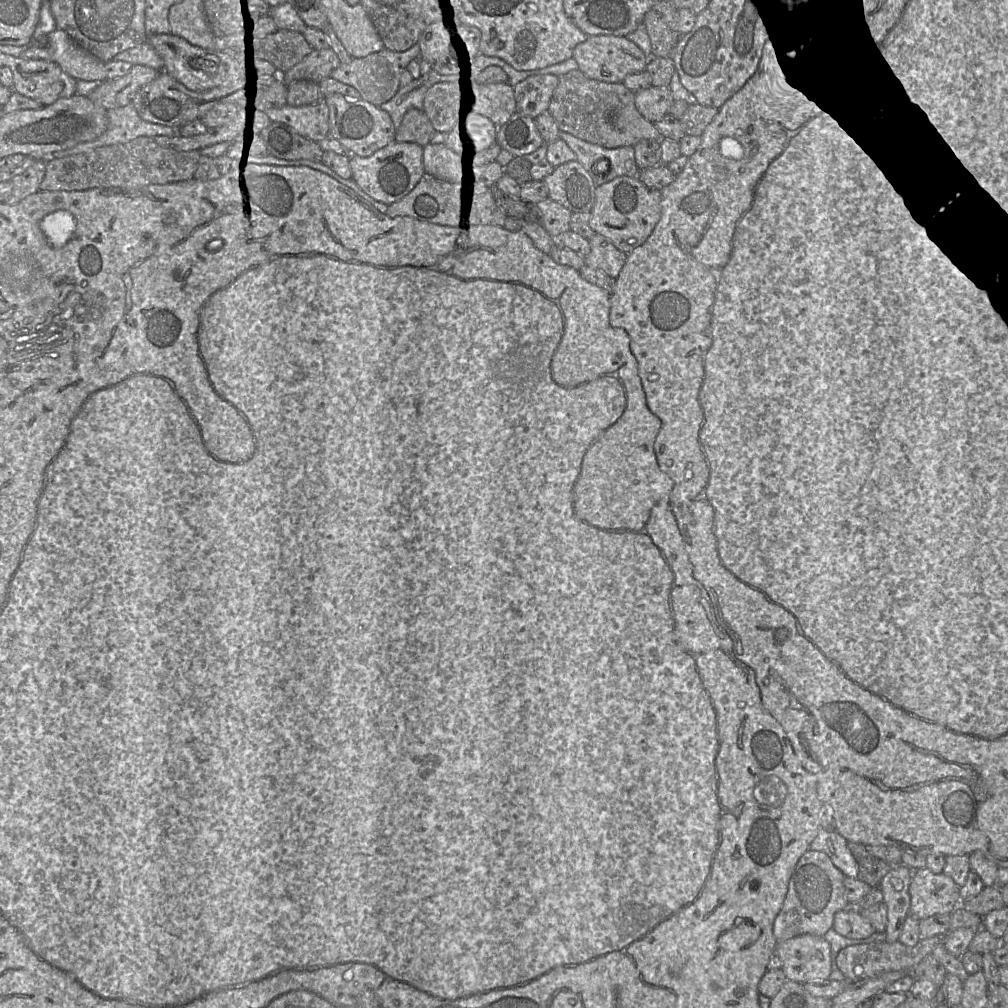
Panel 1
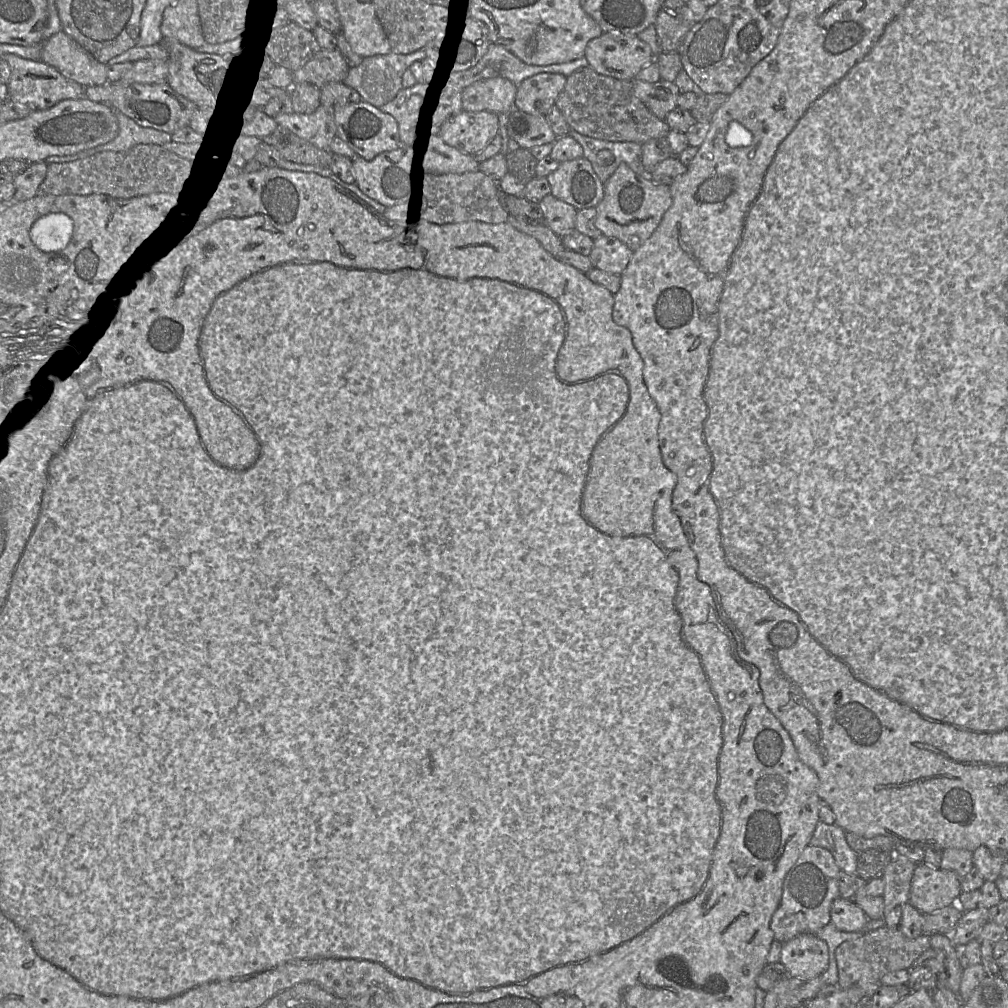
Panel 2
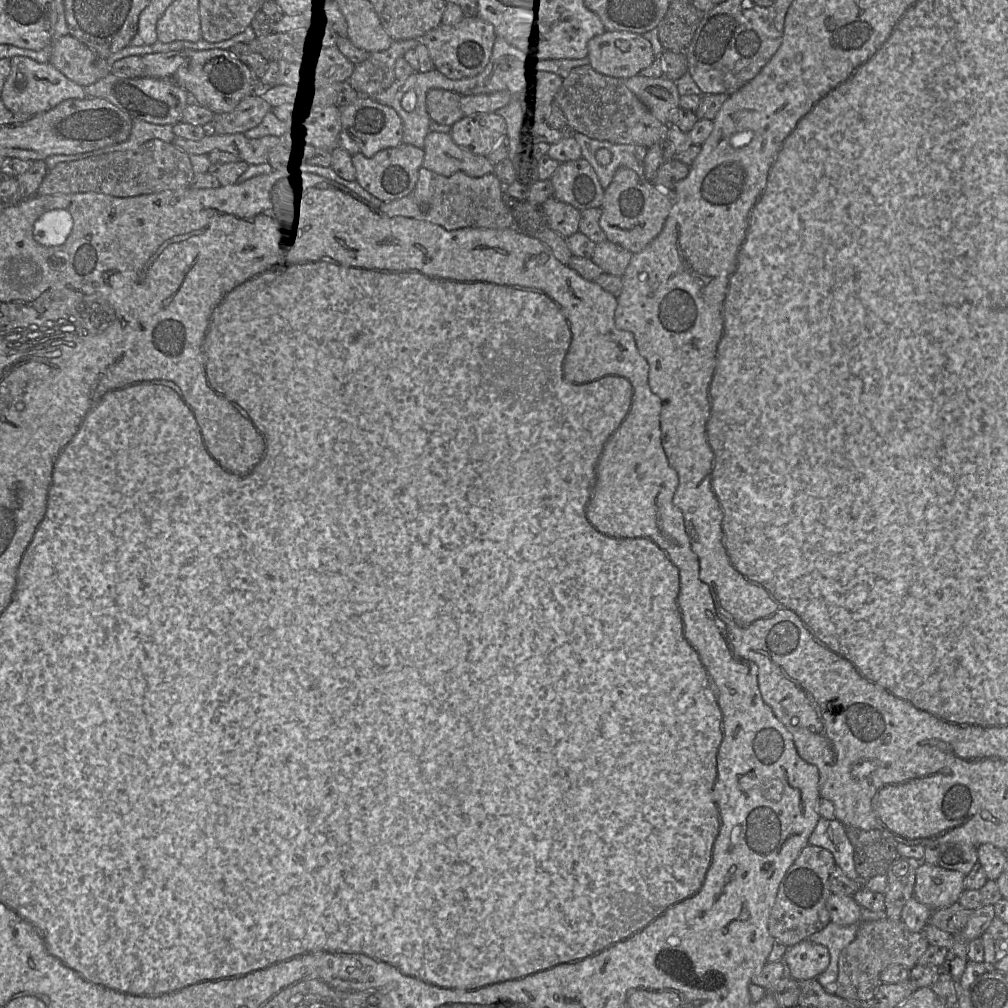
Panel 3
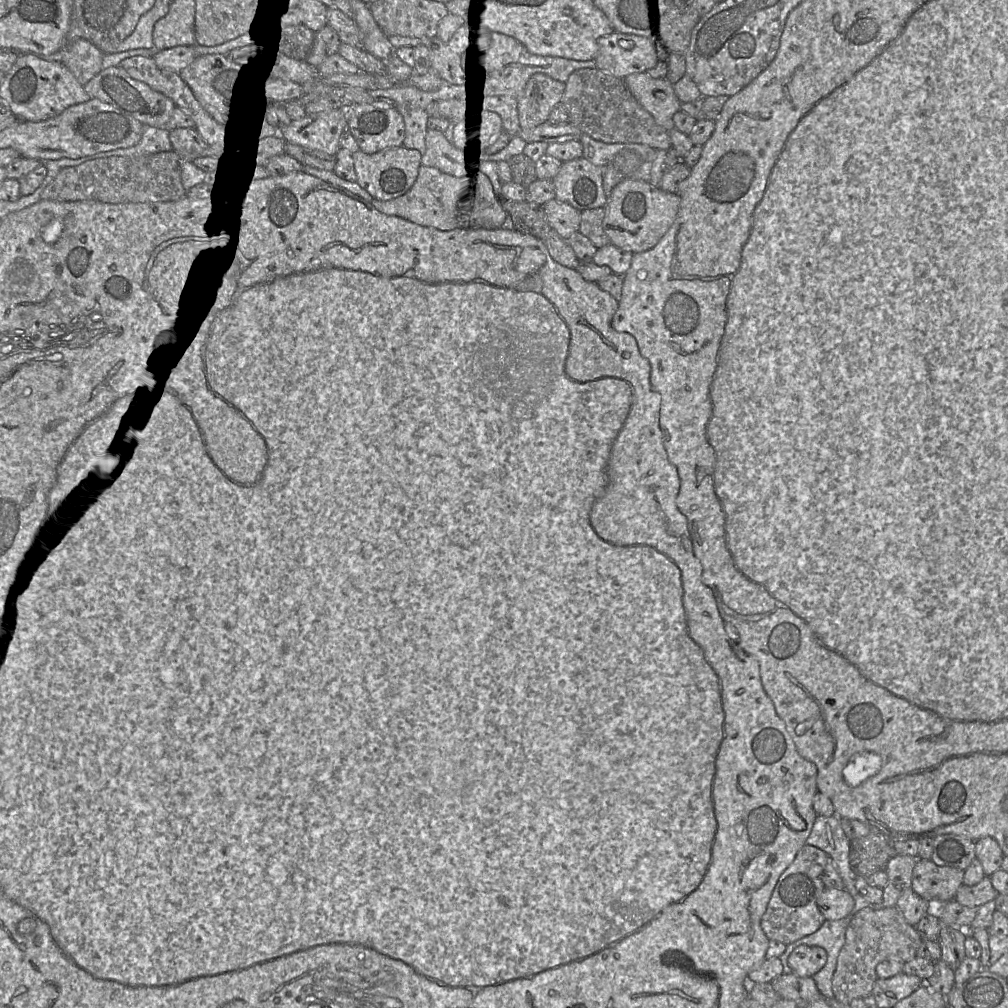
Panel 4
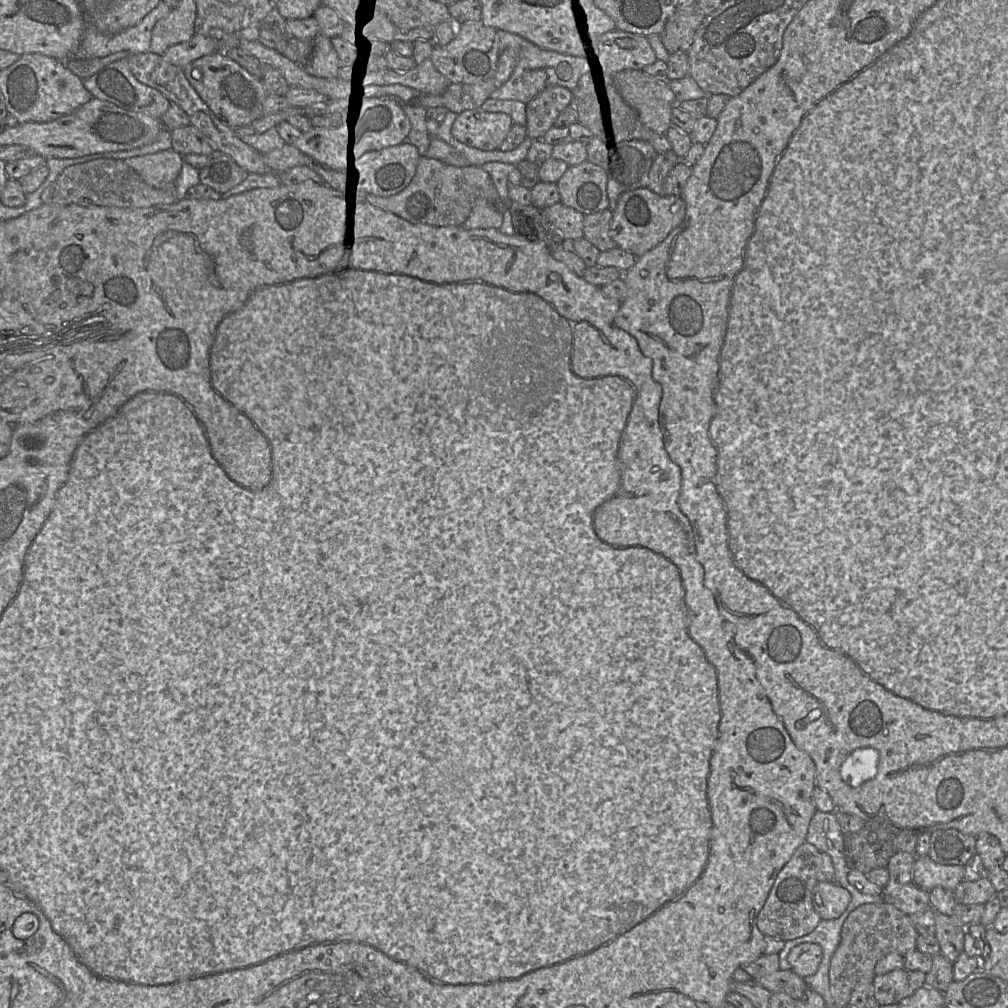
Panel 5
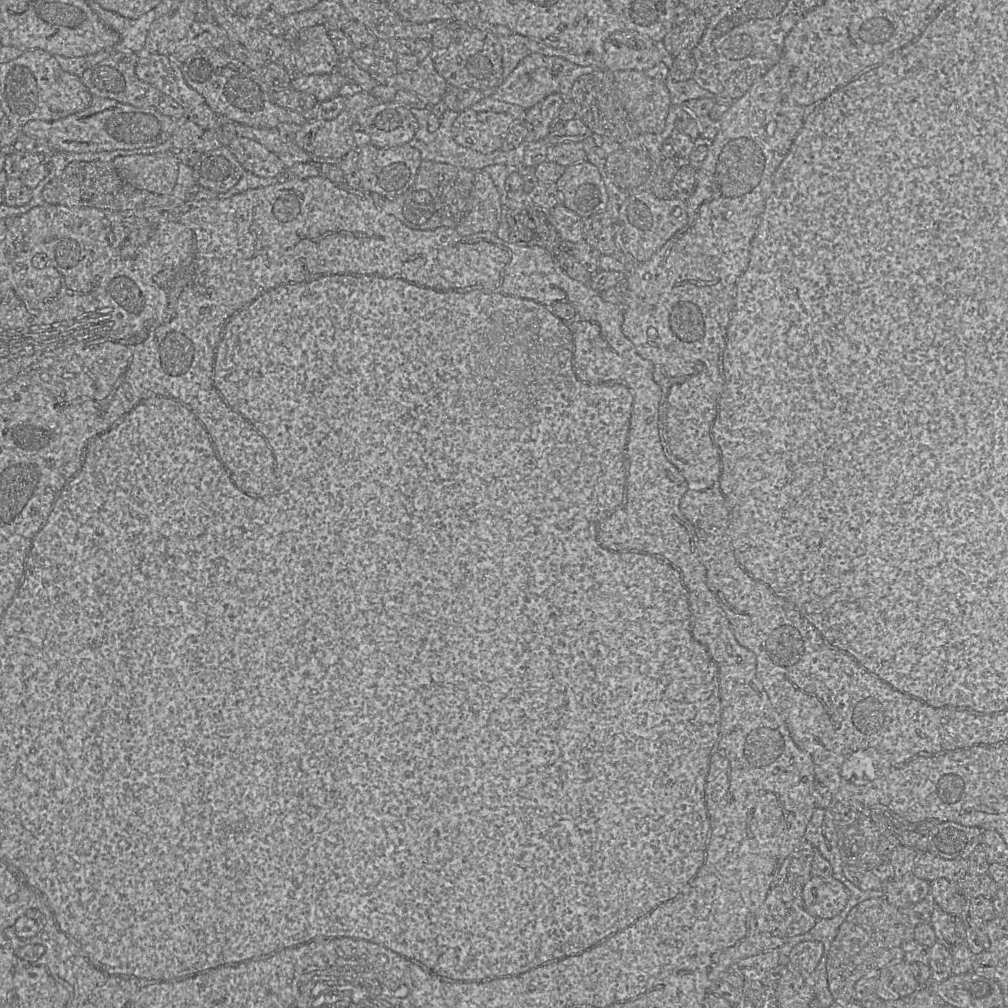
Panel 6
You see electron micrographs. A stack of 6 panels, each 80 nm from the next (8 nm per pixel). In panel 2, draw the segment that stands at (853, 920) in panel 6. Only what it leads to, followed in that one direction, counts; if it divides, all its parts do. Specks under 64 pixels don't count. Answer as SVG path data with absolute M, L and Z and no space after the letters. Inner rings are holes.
M882 926L860 938L845 941L836 951L836 963L838 968L838 983L842 989L861 988L865 996L872 996L881 986L881 978L893 971L910 970L914 961L926 950L931 948L930 935L921 934L915 939L907 938L899 929Z

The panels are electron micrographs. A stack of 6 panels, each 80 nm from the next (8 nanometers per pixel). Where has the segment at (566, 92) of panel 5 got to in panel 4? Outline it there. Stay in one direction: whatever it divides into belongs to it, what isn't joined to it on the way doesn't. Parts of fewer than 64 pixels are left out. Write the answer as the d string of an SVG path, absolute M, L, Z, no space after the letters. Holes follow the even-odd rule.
M543 73L530 77L523 92L517 98L521 129L532 129L545 122L564 95L565 83Z

